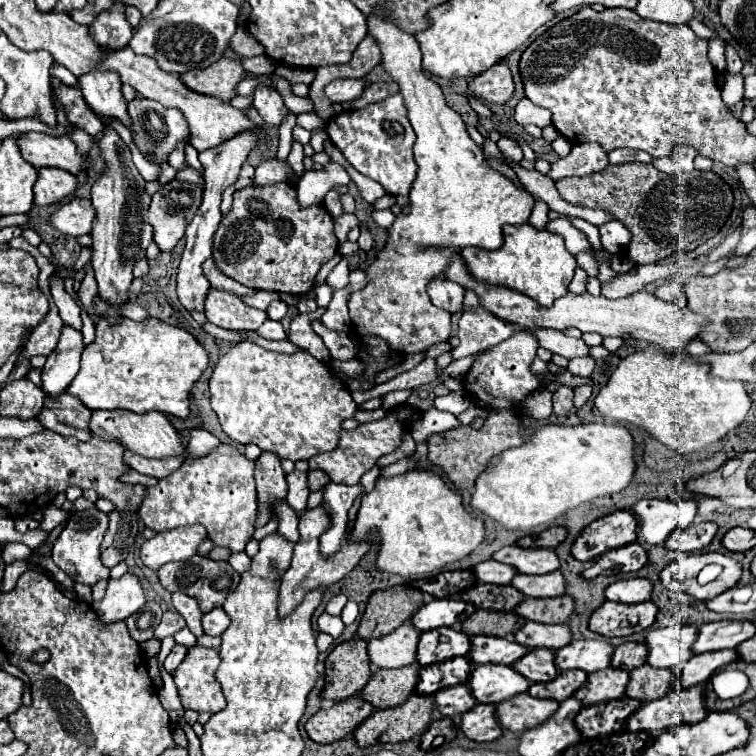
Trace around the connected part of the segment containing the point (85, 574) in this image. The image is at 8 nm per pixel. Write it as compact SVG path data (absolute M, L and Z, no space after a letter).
M97 507L85 509L81 513L75 513L73 519L67 523L67 527L61 531L61 535L57 537L55 545L53 545L53 561L75 581L83 583L83 585L95 585L99 579L109 577L109 569L101 563L101 553L99 553L99 545L103 541L103 535L109 527L109 517L107 513L101 513Z

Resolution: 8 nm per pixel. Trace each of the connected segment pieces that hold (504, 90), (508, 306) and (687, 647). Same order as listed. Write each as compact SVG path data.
M495 63L491 69L487 69L485 73L477 75L471 85L471 95L481 97L489 103L503 105L513 97L513 79L511 79L511 71L505 63Z
M453 253L451 263L445 269L445 279L461 285L463 289L469 289L473 293L477 293L479 297L479 305L483 309L487 309L489 313L501 317L507 323L513 323L517 327L529 329L529 327L541 327L541 329L557 329L557 331L565 331L567 327L575 327L581 333L593 331L599 333L601 337L621 337L621 339L637 339L643 343L653 343L659 345L665 351L671 353L687 353L687 345L693 339L699 339L701 327L709 325L707 317L701 317L697 313L691 313L689 309L683 311L677 305L669 305L667 301L657 299L653 293L647 291L639 291L633 293L631 297L625 299L605 299L601 295L593 297L589 293L565 293L565 297L559 297L551 307L543 307L537 305L537 301L513 291L513 289L505 289L503 285L485 285L483 281L477 281L465 267L465 261L461 259L461 253Z
M677 625L665 629L651 629L645 637L647 663L653 667L669 667L673 671L681 669L685 661L693 655L691 645L697 639L695 625Z

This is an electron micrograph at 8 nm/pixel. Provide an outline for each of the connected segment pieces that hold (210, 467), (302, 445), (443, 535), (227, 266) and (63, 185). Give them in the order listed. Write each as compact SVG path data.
M219 445L205 457L187 459L179 469L171 475L159 479L155 487L147 487L147 495L139 507L139 515L143 523L153 531L169 531L181 525L203 525L207 529L207 539L213 541L217 547L227 547L233 553L245 549L245 541L253 535L255 519L257 519L257 491L253 479L255 463L249 461L243 453L239 453L231 445Z
M241 341L231 347L217 363L211 379L211 409L217 413L223 431L241 445L255 443L261 451L275 453L279 459L301 461L311 459L313 455L333 451L339 441L341 423L345 419L353 419L357 411L357 403L353 401L349 389L339 377L323 363L311 357L305 351L283 355L267 351L253 341Z
M413 469L397 477L377 477L375 489L361 499L351 539L381 541L377 567L385 573L409 577L463 559L479 547L483 535L483 519L463 507L463 497L455 489L447 487L433 471Z
M283 181L267 187L245 187L235 191L233 205L227 215L223 215L217 233L213 235L213 259L215 265L231 279L239 281L245 287L289 293L293 297L301 297L313 289L315 275L321 265L327 263L339 247L339 241L333 233L333 217L325 211L325 207L299 207L295 185Z
M45 167L39 171L39 179L35 183L35 203L37 205L53 205L61 203L67 197L73 197L77 189L77 177L63 171Z

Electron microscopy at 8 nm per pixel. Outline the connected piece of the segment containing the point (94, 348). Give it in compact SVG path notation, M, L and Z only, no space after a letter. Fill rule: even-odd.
M101 317L97 325L97 337L85 347L81 355L81 371L69 385L67 393L81 399L87 409L127 409L133 413L161 411L165 415L175 415L179 419L189 417L189 393L195 381L209 365L207 349L185 329L173 327L171 323L159 319L147 319L143 323L123 319L119 325L109 327Z

